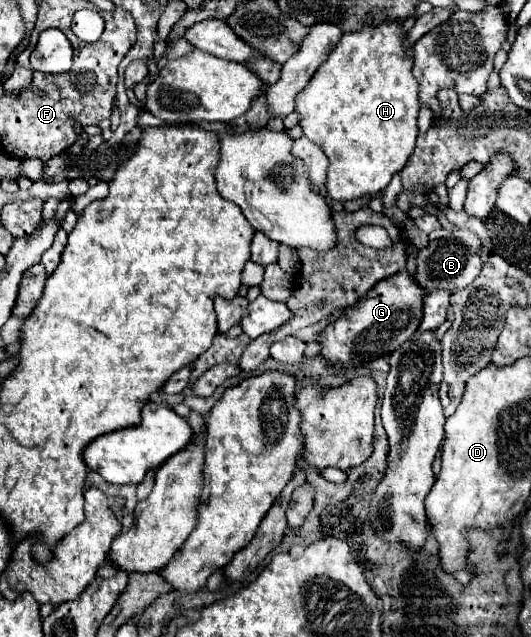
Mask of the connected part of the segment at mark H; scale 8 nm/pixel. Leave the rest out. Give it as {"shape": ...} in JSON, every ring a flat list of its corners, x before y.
{"shape":[[395,21,395,23,379,23,379,25,363,25,359,31,353,31,353,33,345,33,341,37,341,41,335,45,335,49,329,53,329,57,321,63,321,67,313,73,309,85,297,95,295,103,297,103,297,113,301,115,301,127,303,127,303,133,307,139,311,139,313,143,317,143,325,155,329,157,329,171,327,171,327,195,331,199,337,199,337,201,349,201,349,199,357,199,357,197,363,197,363,195,377,195,379,191,383,191,393,173,401,171,405,165,407,165,407,159,409,155,413,153,413,147,415,147,415,139,417,139,417,115,419,115,419,85,417,85,417,79,413,77,413,47,405,47,405,39,407,39,407,33,403,29,403,23,401,21]]}

